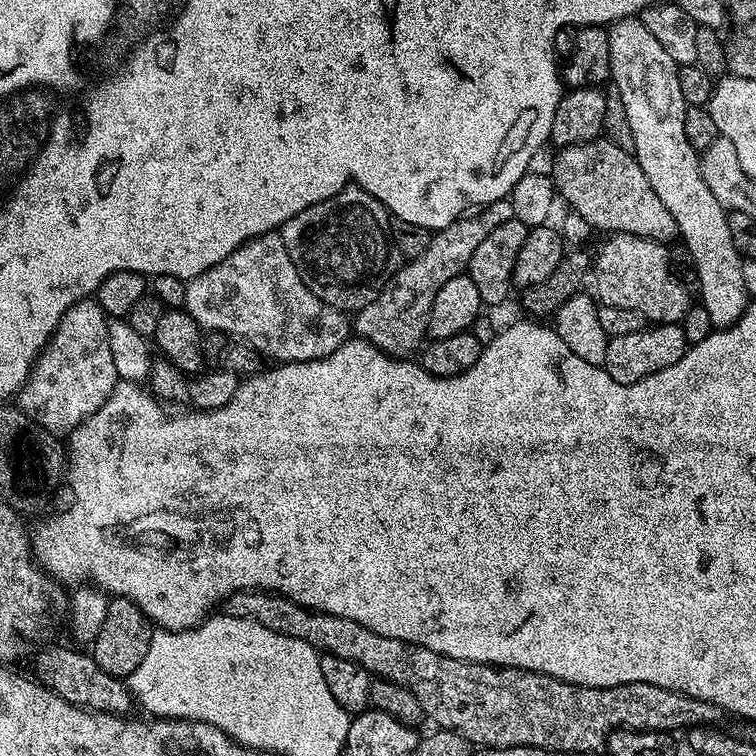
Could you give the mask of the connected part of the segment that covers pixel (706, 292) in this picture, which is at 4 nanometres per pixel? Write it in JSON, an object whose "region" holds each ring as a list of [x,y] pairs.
{"region":[[[640,18],[615,20],[607,25],[607,29],[610,38],[610,80],[616,83],[613,84],[614,91],[622,98],[622,106],[626,106],[626,119],[634,134],[634,155],[638,166],[642,166],[646,182],[654,186],[654,194],[662,198],[662,206],[674,214],[679,239],[688,250],[691,266],[696,267],[696,280],[700,283],[698,303],[704,307],[706,314],[710,314],[713,329],[729,328],[738,322],[750,303],[746,282],[742,278],[745,259],[734,246],[734,238],[730,238],[728,212],[718,202],[718,198],[710,194],[710,186],[706,186],[701,153],[690,142],[690,138],[686,138],[684,119],[690,105],[682,98],[682,86],[678,82],[680,68]]]}

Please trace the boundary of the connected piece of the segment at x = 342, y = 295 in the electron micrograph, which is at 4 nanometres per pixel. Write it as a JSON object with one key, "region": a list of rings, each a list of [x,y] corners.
{"region":[[[349,186],[294,214],[278,229],[302,282],[322,302],[345,314],[370,306],[393,271],[390,213],[365,188]]]}

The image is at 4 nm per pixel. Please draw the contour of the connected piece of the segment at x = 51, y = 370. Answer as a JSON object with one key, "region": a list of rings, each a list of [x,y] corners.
{"region":[[[92,298],[82,299],[66,310],[44,351],[37,356],[36,363],[32,365],[28,381],[18,393],[20,411],[25,412],[36,427],[53,434],[67,434],[86,418],[90,418],[90,414],[98,411],[106,402],[106,398],[110,398],[110,394],[116,389],[118,377],[107,338],[109,321],[109,317],[105,316],[99,304]]]}

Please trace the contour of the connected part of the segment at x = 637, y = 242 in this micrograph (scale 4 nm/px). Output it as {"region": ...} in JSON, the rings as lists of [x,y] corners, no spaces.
{"region":[[[629,232],[615,233],[605,240],[608,241],[601,246],[600,253],[594,256],[595,299],[606,306],[634,310],[648,322],[675,324],[683,321],[690,299],[687,290],[672,273],[674,264],[669,249],[659,240],[635,236]]]}

